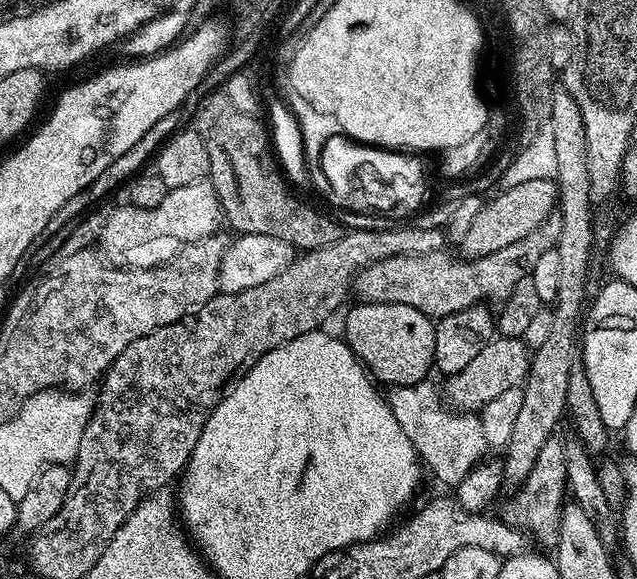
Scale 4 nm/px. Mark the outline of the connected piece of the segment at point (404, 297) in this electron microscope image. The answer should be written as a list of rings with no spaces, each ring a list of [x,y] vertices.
[[[552,215],[541,223],[541,227],[529,231],[525,239],[517,239],[517,243],[509,247],[501,247],[501,251],[470,259],[462,255],[450,257],[446,251],[383,258],[363,269],[354,279],[354,296],[359,296],[356,298],[360,302],[401,303],[417,307],[417,311],[432,319],[453,315],[480,303],[502,303],[513,295],[521,279],[531,276],[533,267],[537,267],[537,259],[555,247],[561,235],[561,223],[560,216]]]

